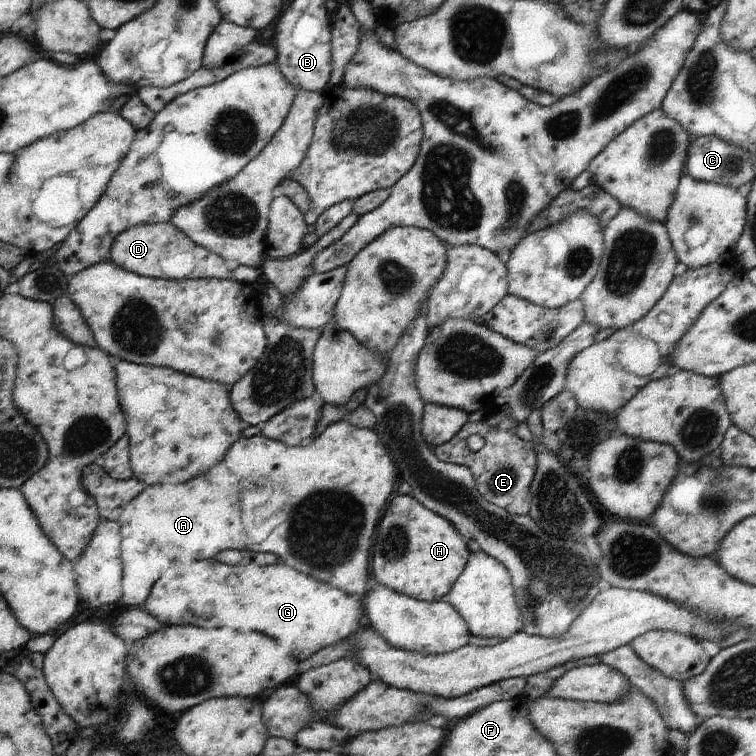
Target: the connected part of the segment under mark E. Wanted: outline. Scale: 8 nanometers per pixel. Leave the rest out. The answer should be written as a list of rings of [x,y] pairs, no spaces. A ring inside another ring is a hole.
[[[491,411],[476,422],[467,422],[460,432],[444,444],[433,449],[438,460],[456,463],[470,468],[478,492],[484,500],[504,508],[511,515],[528,515],[531,507],[530,484],[536,474],[537,458],[532,450],[532,443],[516,434],[516,422],[502,412]],[[468,436],[482,436],[484,446],[477,452],[467,447]]]

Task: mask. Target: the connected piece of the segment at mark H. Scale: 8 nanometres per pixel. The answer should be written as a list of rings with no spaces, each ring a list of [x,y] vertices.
[[[398,495],[390,506],[386,508],[378,534],[376,534],[376,544],[372,546],[370,561],[370,577],[374,583],[382,584],[394,592],[400,592],[404,596],[411,596],[416,600],[426,602],[440,601],[442,596],[446,596],[454,582],[460,578],[464,572],[468,557],[470,556],[466,540],[458,531],[442,516],[434,514],[429,508],[422,506],[411,495]]]

